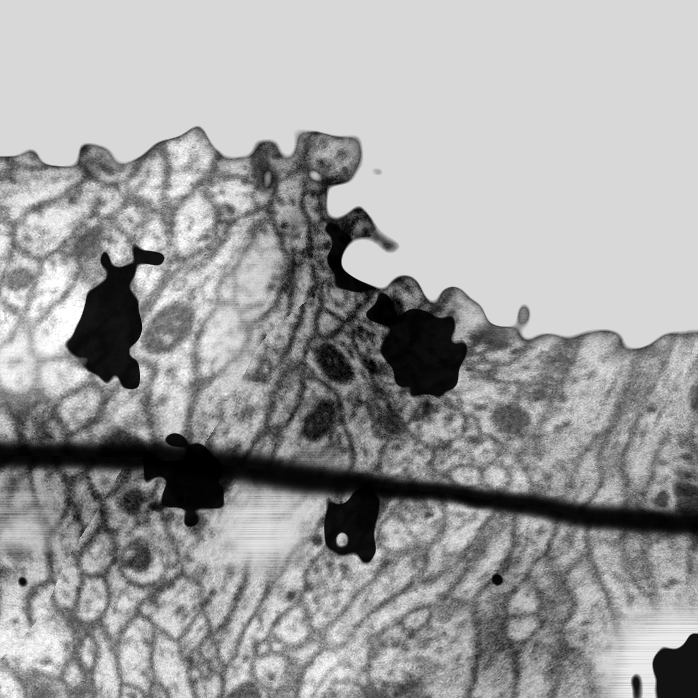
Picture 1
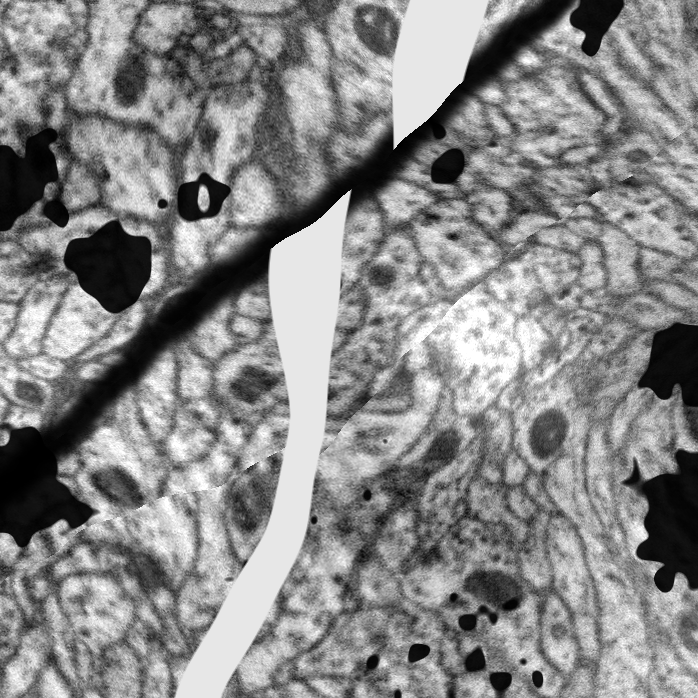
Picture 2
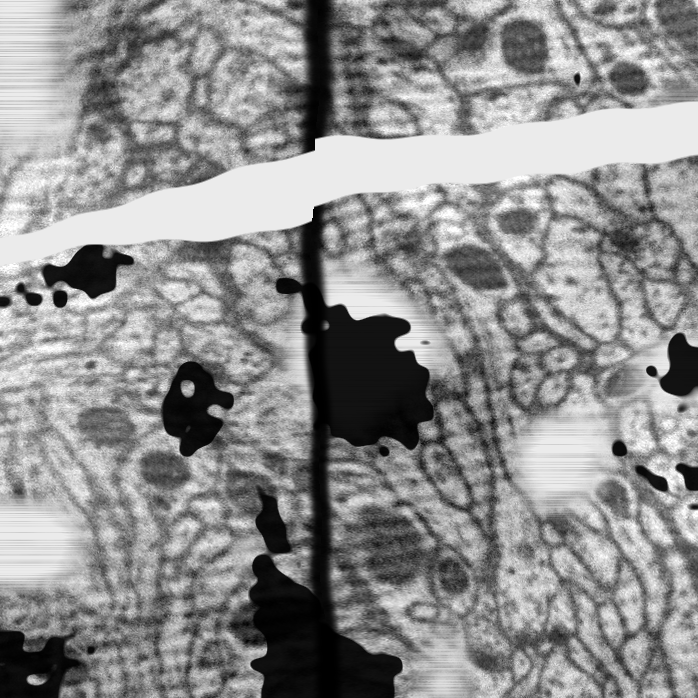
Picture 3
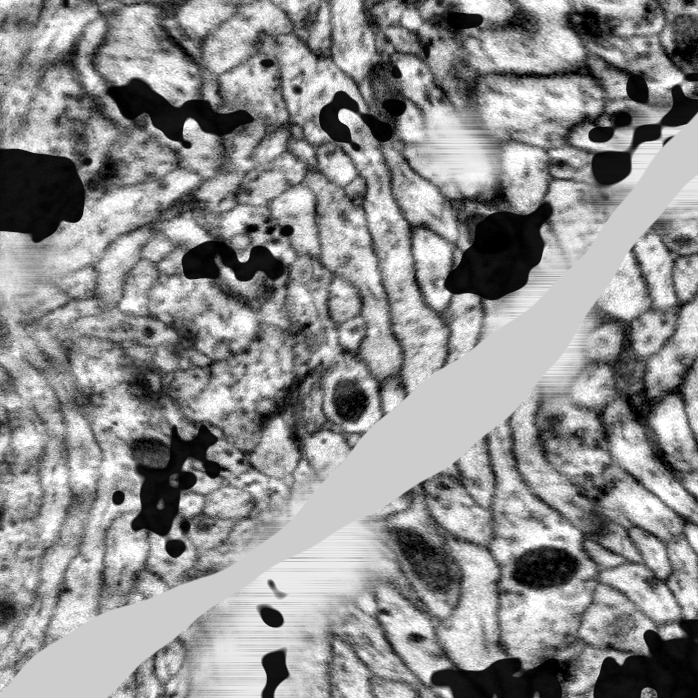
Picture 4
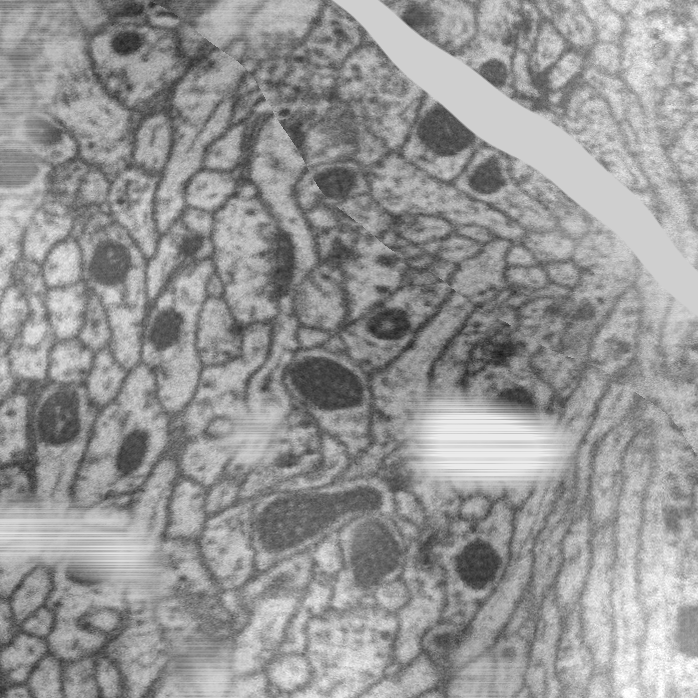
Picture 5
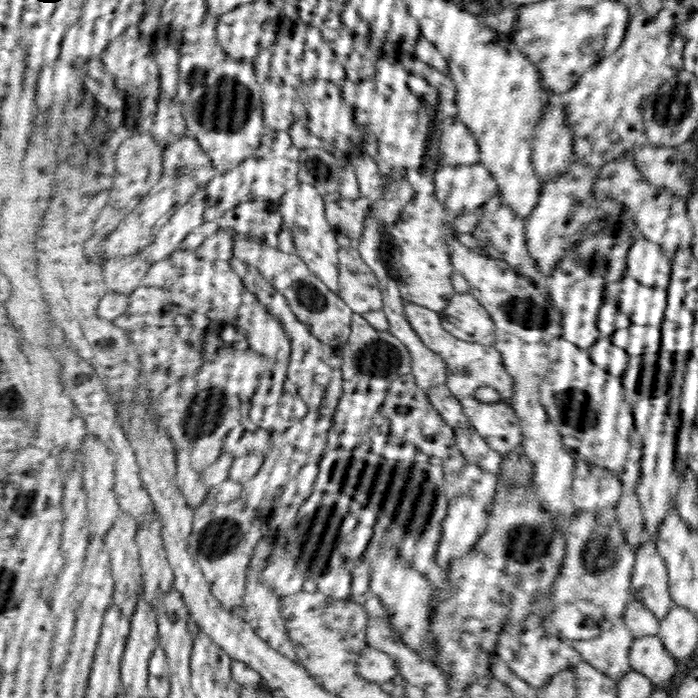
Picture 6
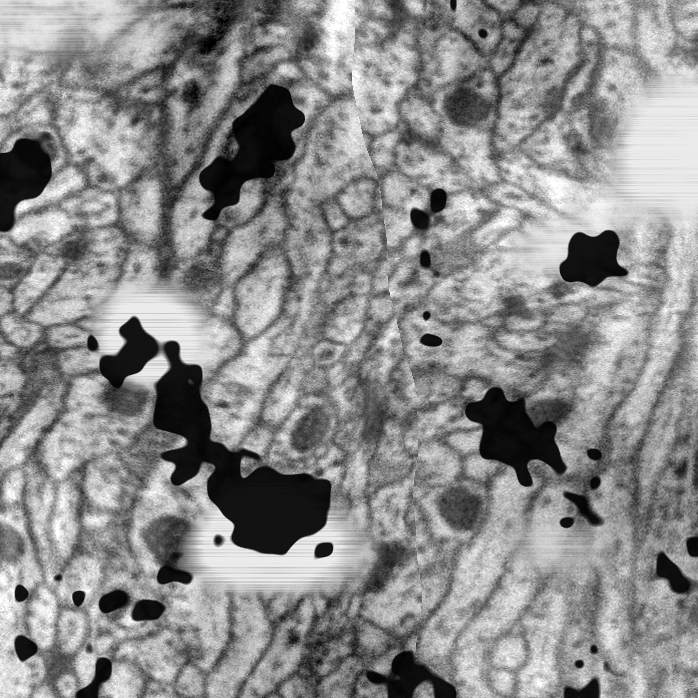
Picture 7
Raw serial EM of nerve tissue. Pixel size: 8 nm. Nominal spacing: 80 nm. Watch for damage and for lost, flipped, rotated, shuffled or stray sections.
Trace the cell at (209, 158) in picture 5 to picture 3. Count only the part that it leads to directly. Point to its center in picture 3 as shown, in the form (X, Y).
(388, 120)

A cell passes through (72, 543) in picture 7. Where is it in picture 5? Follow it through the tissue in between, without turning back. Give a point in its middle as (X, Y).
(29, 597)

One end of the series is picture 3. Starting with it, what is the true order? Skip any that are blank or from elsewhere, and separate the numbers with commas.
3, 2, 4, 7, 1, 6, 5

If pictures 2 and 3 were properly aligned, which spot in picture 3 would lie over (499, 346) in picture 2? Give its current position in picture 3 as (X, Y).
(257, 407)

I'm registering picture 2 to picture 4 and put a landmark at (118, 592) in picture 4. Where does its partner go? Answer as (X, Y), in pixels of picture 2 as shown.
(581, 608)

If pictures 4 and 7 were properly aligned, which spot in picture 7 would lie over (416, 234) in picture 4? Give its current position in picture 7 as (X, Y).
(276, 271)

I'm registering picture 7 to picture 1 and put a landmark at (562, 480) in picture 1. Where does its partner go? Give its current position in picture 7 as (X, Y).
(575, 441)

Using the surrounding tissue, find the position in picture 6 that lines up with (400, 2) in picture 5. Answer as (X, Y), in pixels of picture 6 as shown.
(299, 5)

